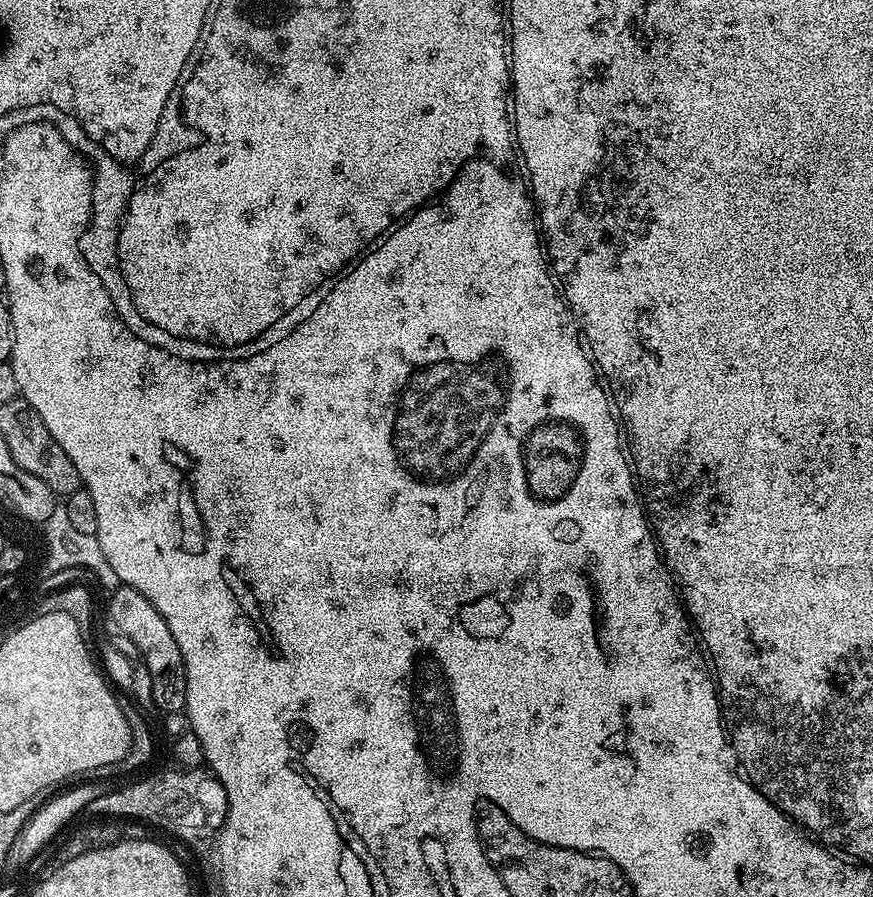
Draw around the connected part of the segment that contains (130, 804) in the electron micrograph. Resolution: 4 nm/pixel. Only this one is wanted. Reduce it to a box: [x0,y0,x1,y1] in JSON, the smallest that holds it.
[87,770,225,841]

